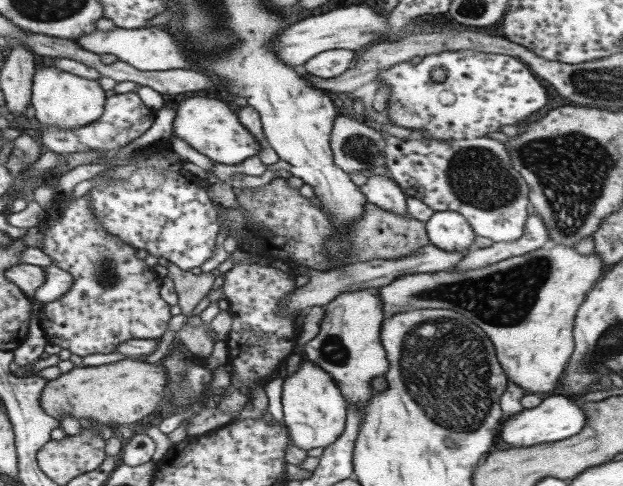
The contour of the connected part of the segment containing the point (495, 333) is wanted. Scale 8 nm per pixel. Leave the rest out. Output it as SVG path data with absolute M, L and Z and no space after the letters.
M549 241L531 253L519 257L515 255L483 269L457 271L451 268L435 273L411 273L397 277L393 283L378 291L383 300L383 311L389 313L398 314L409 309L440 309L453 310L465 316L491 339L508 381L524 389L527 394L549 393L558 386L559 377L563 375L565 365L576 348L573 339L575 315L587 293L600 281L604 272L603 259L595 251L591 255L581 255L577 249Z

